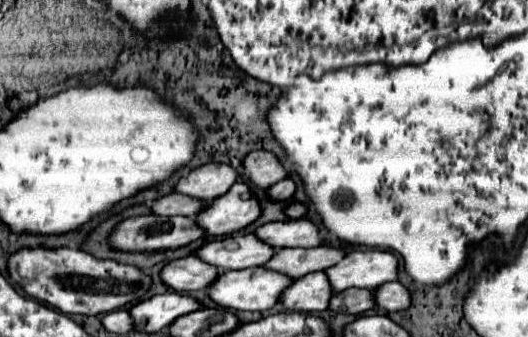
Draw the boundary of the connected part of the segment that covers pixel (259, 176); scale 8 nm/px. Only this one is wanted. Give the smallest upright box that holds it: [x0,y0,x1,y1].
[244,151,288,189]

